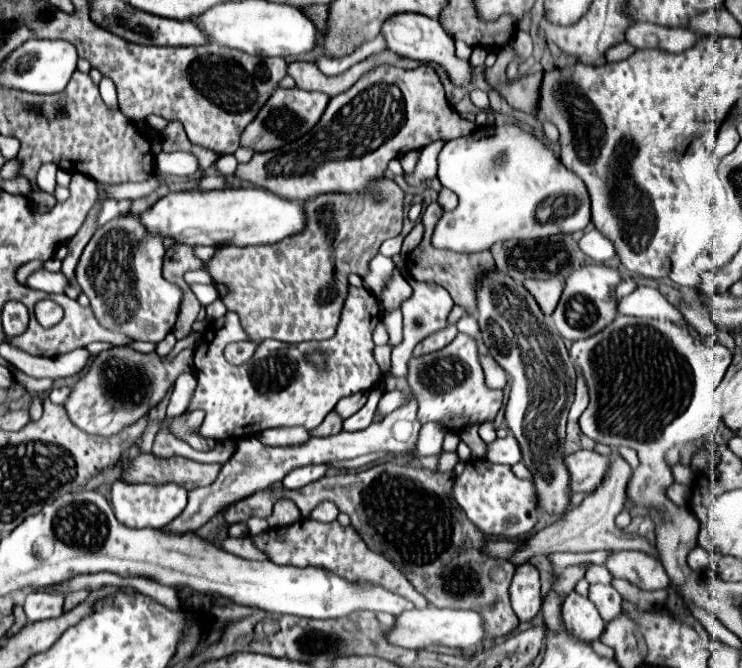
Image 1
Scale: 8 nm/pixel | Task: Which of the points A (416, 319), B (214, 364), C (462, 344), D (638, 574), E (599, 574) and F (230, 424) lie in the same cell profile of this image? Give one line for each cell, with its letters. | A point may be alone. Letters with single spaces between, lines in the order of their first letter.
A
B F
C
D
E

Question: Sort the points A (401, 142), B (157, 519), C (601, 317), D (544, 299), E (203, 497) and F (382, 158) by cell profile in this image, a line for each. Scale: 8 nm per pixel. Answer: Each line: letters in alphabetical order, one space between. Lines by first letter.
A F
B
C
D
E

